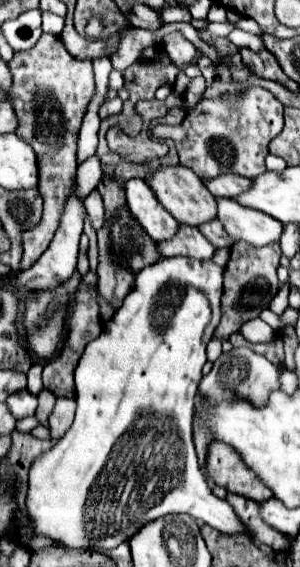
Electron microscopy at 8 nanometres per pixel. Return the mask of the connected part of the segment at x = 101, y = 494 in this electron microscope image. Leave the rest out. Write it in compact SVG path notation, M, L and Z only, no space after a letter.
M169 257L161 259L155 265L145 267L143 271L137 273L135 277L135 289L125 297L123 307L113 315L109 323L105 323L103 333L87 345L77 369L75 369L75 387L77 387L77 413L71 429L59 439L59 443L43 453L31 467L29 471L29 491L27 491L27 511L31 515L33 527L37 533L51 537L53 541L59 541L67 549L77 549L85 551L89 547L103 547L103 549L113 549L119 543L131 539L145 523L169 515L169 513L189 513L195 519L203 519L207 525L213 529L225 533L225 535L247 535L243 529L243 523L239 517L235 517L231 505L225 499L219 499L211 493L205 475L199 471L197 465L197 455L193 447L193 437L191 437L191 423L193 423L193 399L201 381L201 369L207 361L205 357L205 347L209 339L213 337L213 331L219 323L219 311L221 311L221 293L223 293L224 269L217 267L213 261L199 261L191 257Z

